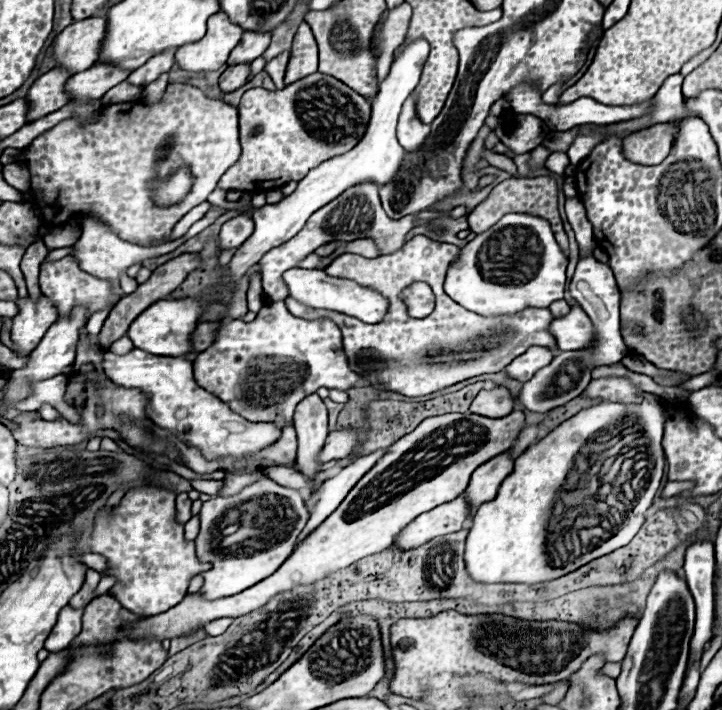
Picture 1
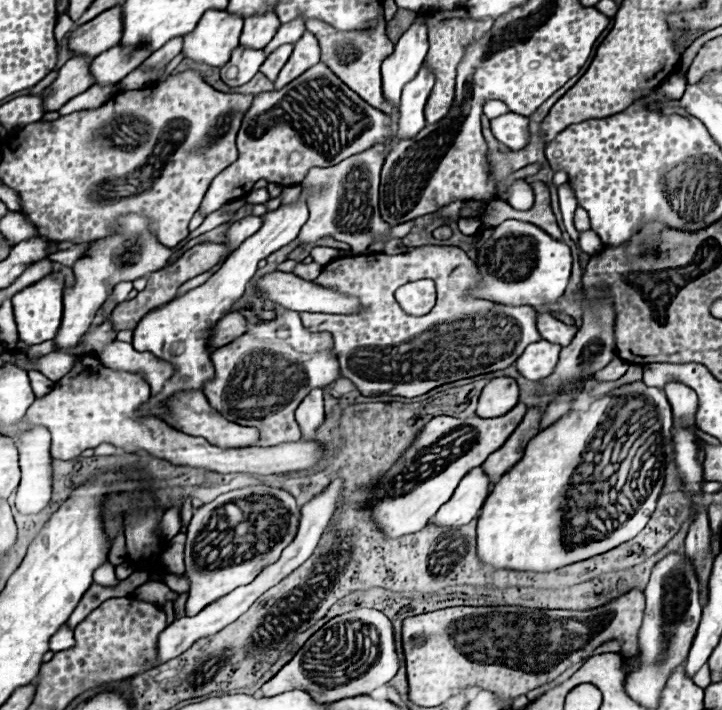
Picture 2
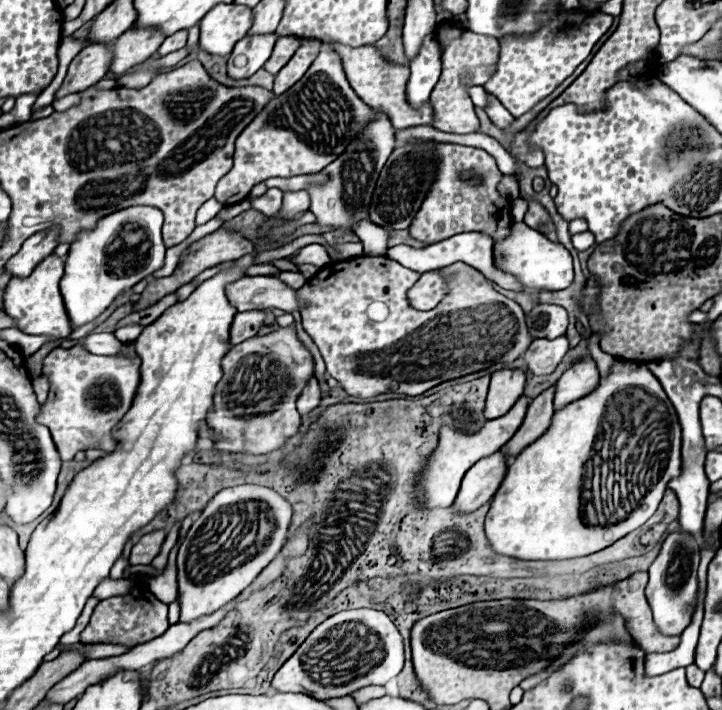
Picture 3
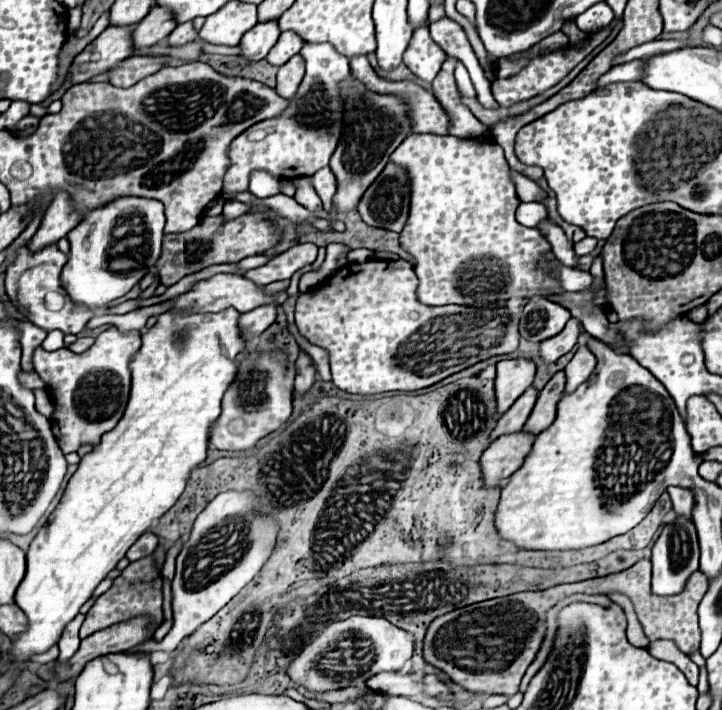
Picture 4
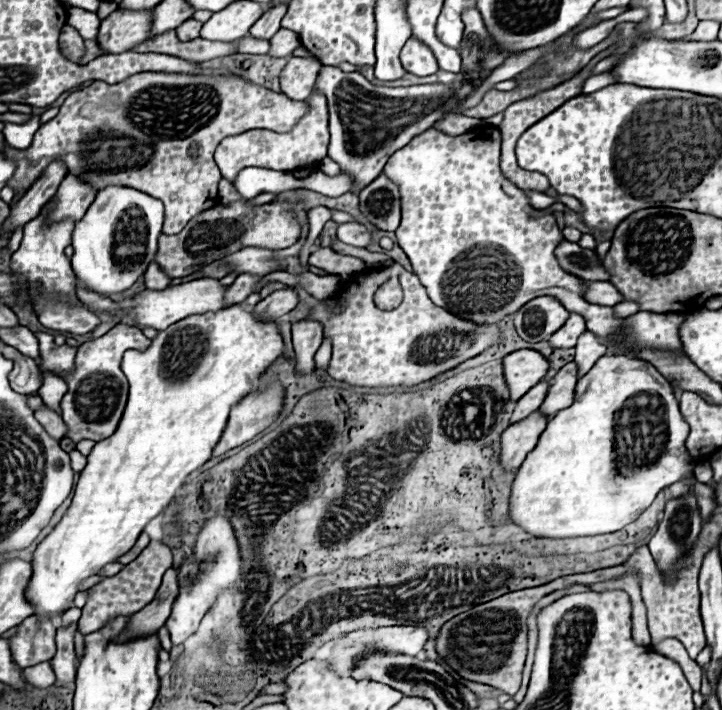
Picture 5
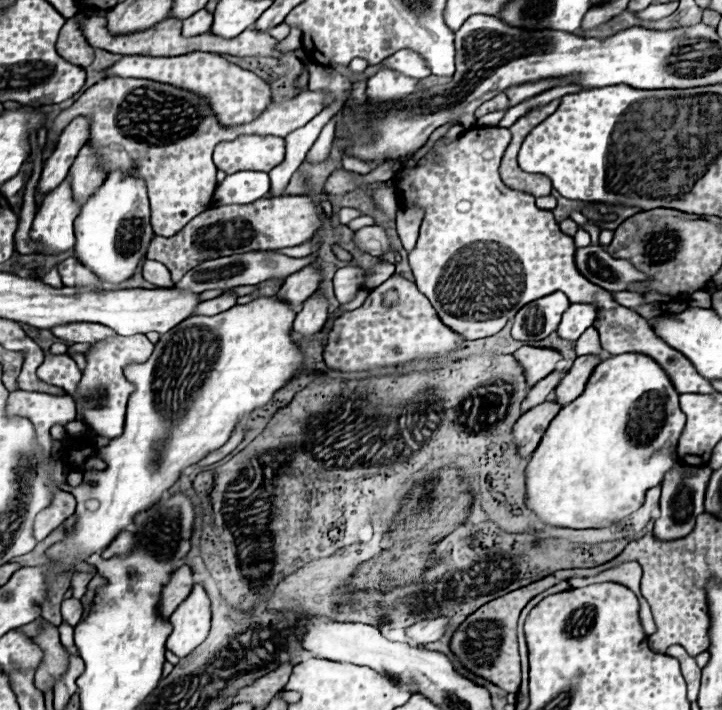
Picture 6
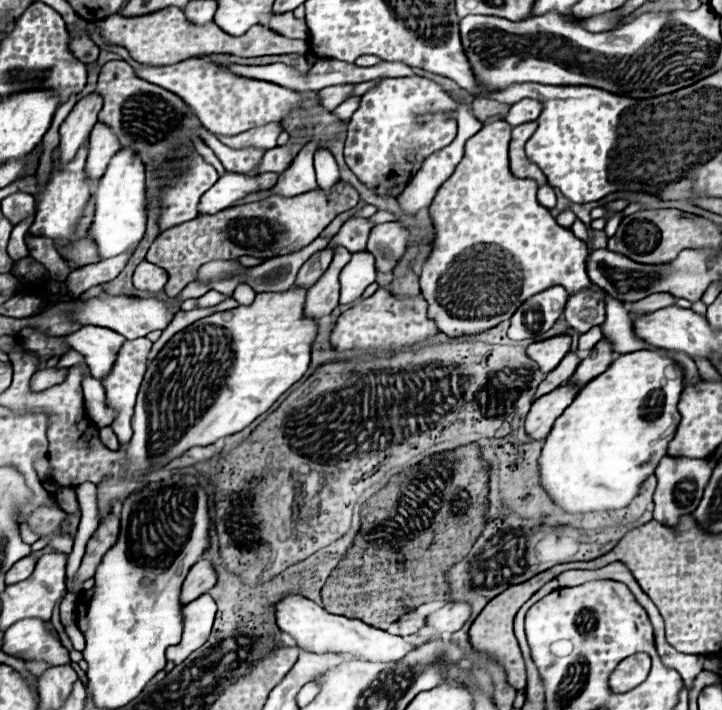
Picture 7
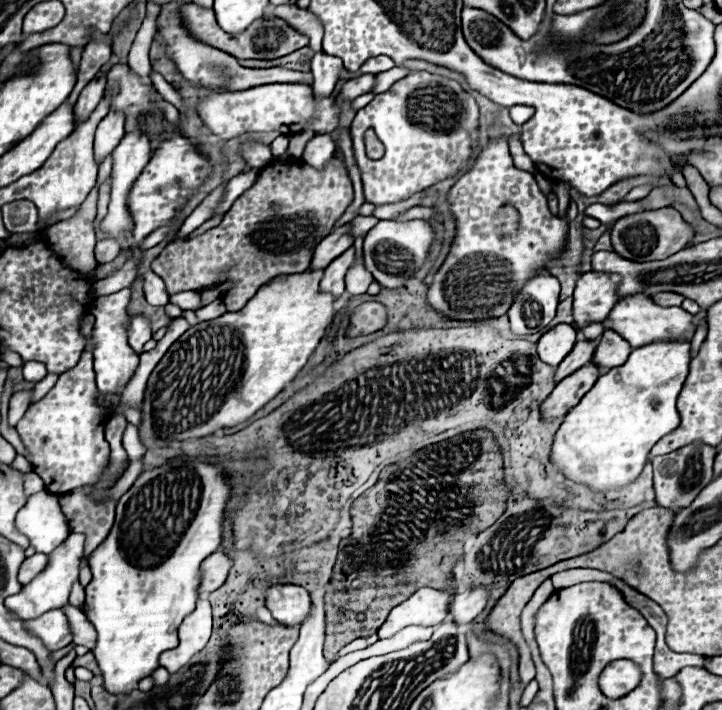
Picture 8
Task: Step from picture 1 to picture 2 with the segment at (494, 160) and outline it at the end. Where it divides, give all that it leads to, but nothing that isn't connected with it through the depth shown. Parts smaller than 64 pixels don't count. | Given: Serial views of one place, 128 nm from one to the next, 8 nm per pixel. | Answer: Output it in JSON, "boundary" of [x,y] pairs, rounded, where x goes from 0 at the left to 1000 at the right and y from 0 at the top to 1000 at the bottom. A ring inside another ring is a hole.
{"boundary":[[[712,254],[701,273],[704,273],[704,285],[706,285],[712,293],[729,296],[729,293],[737,290],[740,273],[737,273],[737,265],[734,265],[734,259],[731,259],[729,254]]]}

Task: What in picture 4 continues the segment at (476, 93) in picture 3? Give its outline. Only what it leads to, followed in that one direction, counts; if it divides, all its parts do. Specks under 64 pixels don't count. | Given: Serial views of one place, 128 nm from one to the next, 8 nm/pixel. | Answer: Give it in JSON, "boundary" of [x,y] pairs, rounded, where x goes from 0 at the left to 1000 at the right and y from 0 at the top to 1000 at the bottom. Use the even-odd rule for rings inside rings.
{"boundary":[[[640,87],[632,90],[632,118],[634,118],[634,127],[643,138],[659,138],[659,127],[657,127],[651,107],[648,107],[648,99],[643,96]]]}

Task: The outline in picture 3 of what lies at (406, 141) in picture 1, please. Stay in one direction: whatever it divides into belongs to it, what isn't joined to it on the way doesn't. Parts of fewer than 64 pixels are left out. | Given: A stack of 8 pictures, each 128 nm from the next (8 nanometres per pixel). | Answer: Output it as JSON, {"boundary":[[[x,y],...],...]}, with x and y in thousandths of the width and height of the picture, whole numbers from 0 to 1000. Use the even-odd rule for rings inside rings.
{"boundary":[[[601,48],[587,54],[582,76],[568,87],[568,110],[562,115],[562,138],[571,152],[596,141],[596,130],[609,110],[609,65]]]}

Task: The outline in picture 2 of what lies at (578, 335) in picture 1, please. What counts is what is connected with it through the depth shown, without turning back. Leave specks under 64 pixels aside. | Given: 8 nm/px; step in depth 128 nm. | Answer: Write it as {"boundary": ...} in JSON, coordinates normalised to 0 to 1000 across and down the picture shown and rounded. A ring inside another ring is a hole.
{"boundary":[[[762,439],[745,442],[745,465],[753,479],[759,479],[765,485],[776,485],[776,487],[787,487],[801,468],[801,462],[795,456],[781,456],[781,454],[770,451]]]}

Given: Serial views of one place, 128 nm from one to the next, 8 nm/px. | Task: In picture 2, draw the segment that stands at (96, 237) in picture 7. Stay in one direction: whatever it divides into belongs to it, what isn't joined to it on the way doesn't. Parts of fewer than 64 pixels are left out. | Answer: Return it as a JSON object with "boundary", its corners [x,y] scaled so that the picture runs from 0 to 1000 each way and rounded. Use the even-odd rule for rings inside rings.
{"boundary":[[[177,301],[169,307],[169,327],[147,332],[144,338],[130,338],[122,349],[122,355],[100,375],[105,400],[100,406],[89,408],[89,442],[86,456],[78,468],[75,485],[80,493],[94,493],[108,485],[114,470],[125,462],[136,434],[144,428],[150,417],[150,397],[158,403],[169,394],[188,394],[197,389],[205,389],[208,383],[222,380],[227,372],[233,372],[233,361],[238,358],[235,349],[224,346],[208,327],[205,327],[205,310],[188,301]]]}

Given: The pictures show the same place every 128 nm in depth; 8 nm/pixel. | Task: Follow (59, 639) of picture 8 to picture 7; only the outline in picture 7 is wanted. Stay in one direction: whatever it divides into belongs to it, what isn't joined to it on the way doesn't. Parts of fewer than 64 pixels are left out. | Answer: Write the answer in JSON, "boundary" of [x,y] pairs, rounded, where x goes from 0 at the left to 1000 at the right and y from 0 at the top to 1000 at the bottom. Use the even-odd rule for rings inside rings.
{"boundary":[[[28,873],[6,890],[3,918],[33,932],[58,930],[72,938],[97,935],[94,915],[61,885],[61,873]]]}

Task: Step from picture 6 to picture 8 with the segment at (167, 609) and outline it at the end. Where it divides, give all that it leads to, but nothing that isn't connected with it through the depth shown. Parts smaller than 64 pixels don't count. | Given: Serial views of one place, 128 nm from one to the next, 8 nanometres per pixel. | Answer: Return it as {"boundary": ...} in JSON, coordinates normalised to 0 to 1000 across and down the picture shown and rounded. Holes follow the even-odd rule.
{"boundary":[[[310,777],[291,780],[277,797],[274,837],[291,837],[291,834],[302,831],[310,823],[319,797],[321,797],[321,789]]]}

